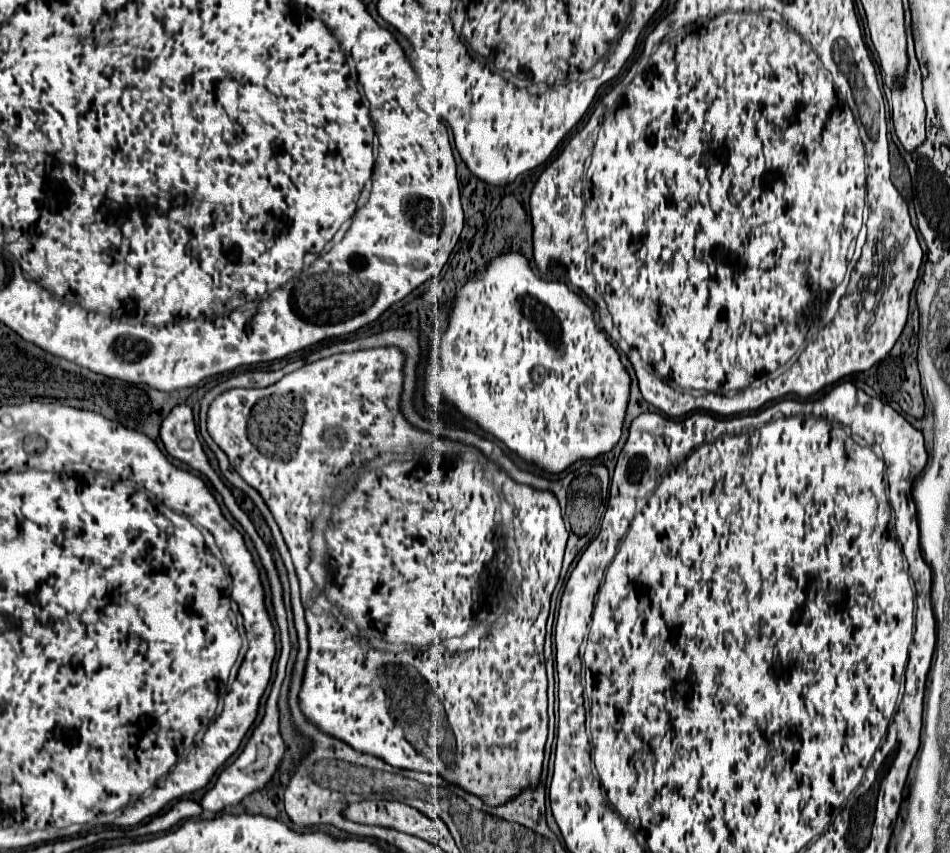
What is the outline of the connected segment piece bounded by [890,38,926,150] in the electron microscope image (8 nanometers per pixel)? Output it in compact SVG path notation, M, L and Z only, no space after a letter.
M908 38L908 74L904 74L904 86L890 92L892 118L896 134L906 150L918 148L926 140L924 132L924 100L922 100L922 74L914 56L914 40Z

